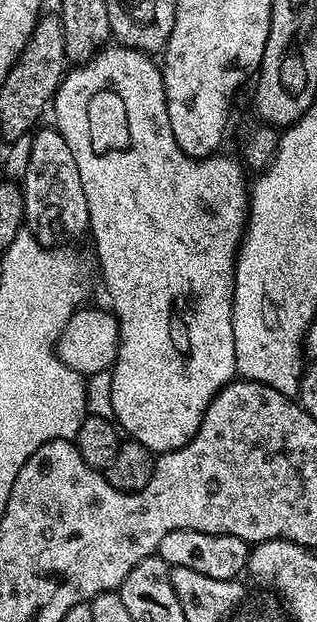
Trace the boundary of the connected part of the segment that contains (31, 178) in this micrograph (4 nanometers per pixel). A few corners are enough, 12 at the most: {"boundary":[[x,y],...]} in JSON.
{"boundary":[[33,135],[21,179],[25,225],[46,244],[90,228],[72,148]]}

